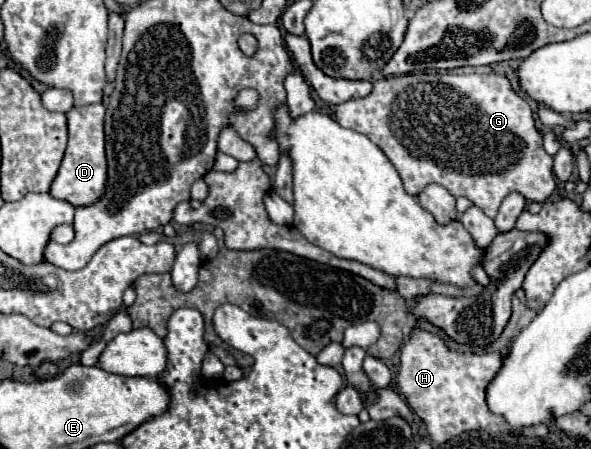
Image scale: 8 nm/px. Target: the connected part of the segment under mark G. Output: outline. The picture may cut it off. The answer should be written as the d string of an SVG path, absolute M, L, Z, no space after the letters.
M489 65L483 66L483 74L481 74L480 67L464 66L456 68L447 74L405 74L405 76L391 76L391 78L383 78L383 80L377 80L373 82L373 92L367 96L367 98L357 98L357 100L349 100L349 102L343 102L335 108L335 116L337 116L337 122L343 126L343 128L351 128L355 132L361 132L365 134L371 142L375 142L383 152L385 156L391 160L391 164L397 168L403 184L405 184L405 190L413 196L417 196L427 184L435 182L435 184L441 184L443 188L447 188L455 198L457 196L465 196L469 198L475 206L479 206L489 218L495 218L497 210L499 210L499 204L501 200L517 190L521 192L527 200L531 202L545 202L553 196L555 192L555 178L553 178L553 158L543 150L543 142L541 142L541 134L537 132L535 128L535 120L533 120L533 112L529 108L529 104L511 88L509 80L505 76L497 76L496 73L491 71Z

